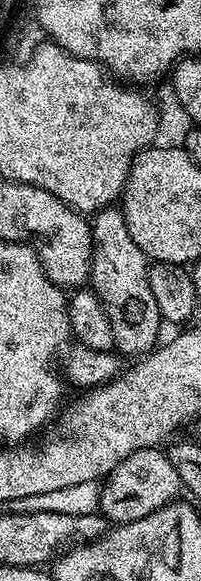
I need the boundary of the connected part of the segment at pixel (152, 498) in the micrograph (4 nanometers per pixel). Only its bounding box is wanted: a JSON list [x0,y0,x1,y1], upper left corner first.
[98,448,184,524]

